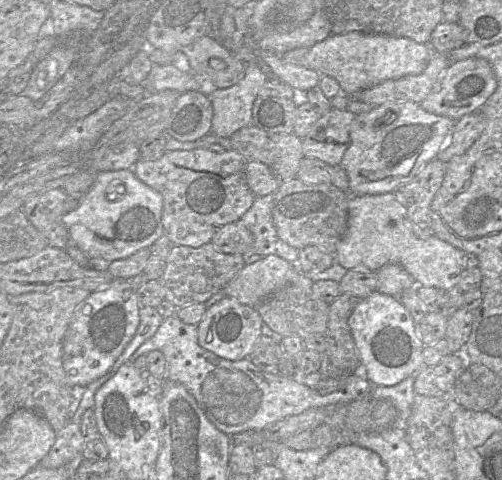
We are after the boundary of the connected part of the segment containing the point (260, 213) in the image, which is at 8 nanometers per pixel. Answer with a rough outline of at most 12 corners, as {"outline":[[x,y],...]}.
{"outline":[[275,193],[255,197],[239,220],[254,244],[246,265],[271,254],[297,264],[299,250],[279,238]]}

